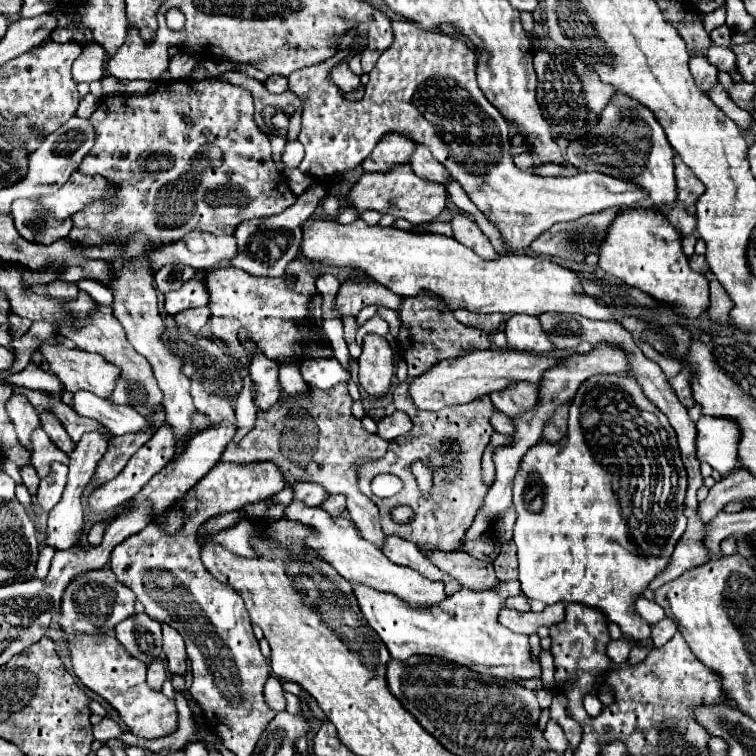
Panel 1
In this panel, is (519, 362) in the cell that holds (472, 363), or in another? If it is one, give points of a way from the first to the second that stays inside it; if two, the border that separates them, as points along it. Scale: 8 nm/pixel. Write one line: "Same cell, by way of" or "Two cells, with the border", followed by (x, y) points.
Same cell, by way of (488, 364)

